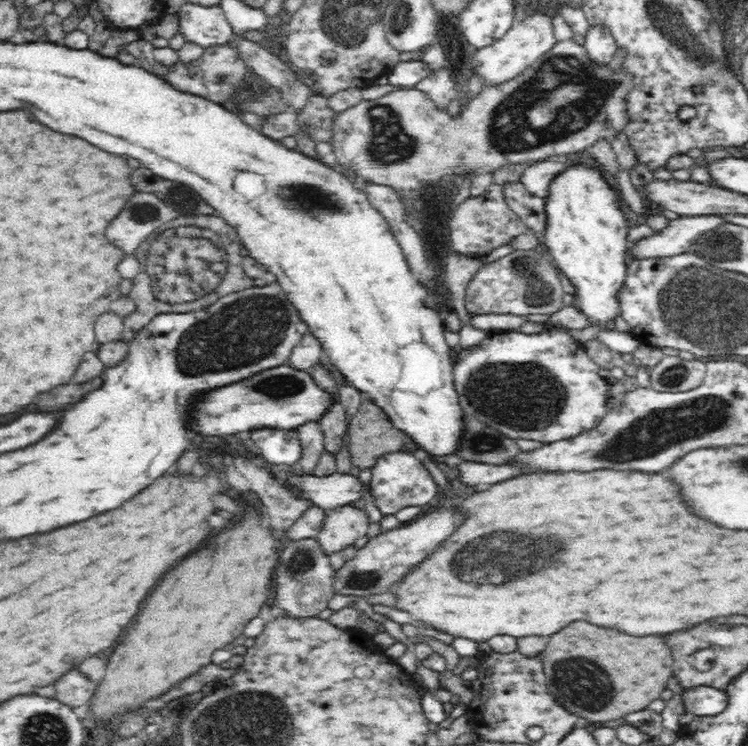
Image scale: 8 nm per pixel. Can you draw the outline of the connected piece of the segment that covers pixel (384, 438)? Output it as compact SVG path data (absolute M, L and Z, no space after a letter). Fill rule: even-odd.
M362 404L349 422L347 448L351 464L360 471L372 469L383 454L404 450L404 440L406 435L398 432L379 406Z

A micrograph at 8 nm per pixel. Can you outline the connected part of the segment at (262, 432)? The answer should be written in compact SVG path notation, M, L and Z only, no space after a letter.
M254 428L248 432L256 450L273 466L286 464L296 466L300 458L298 431L277 428Z

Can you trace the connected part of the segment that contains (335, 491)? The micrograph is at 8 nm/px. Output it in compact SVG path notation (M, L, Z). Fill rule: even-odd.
M287 473L277 475L277 477L280 481L287 480L290 484L300 488L305 496L309 496L322 508L343 507L363 497L367 503L366 513L369 525L378 525L383 517L382 513L372 505L368 487L364 487L358 478L352 475L334 474L329 477L316 478Z

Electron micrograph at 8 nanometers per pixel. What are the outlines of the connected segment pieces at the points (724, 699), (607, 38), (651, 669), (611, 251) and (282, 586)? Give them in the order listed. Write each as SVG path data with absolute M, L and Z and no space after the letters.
M701 686L684 693L683 703L686 712L696 717L713 717L726 710L729 696L723 690Z
M589 24L584 46L592 61L608 64L619 48L608 24Z
M572 622L554 634L540 660L548 693L556 702L570 712L597 723L620 719L626 716L624 712L644 710L652 700L658 700L660 692L666 690L668 680L672 678L670 664L674 664L672 650L660 636L636 638L620 630L588 622Z
M581 166L570 169L556 178L551 195L546 198L547 229L544 235L544 248L554 257L559 270L564 272L568 282L574 286L572 306L586 317L587 326L598 326L601 330L614 329L616 318L622 316L621 290L628 277L628 226L620 207L618 194L603 179L596 168Z
M316 539L290 541L282 550L276 572L274 572L274 608L284 612L290 619L309 619L320 616L330 609L330 601L338 594L335 576L332 574L329 558L322 556Z

